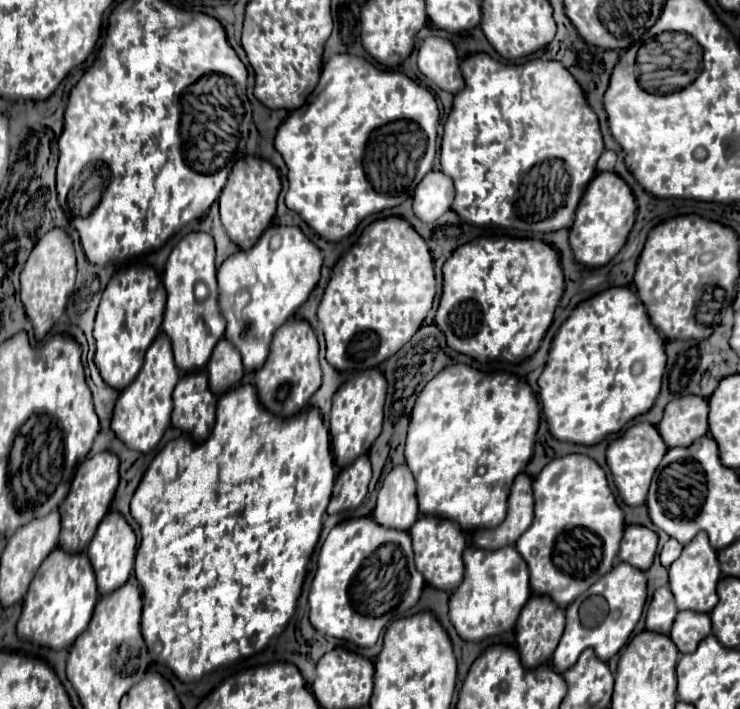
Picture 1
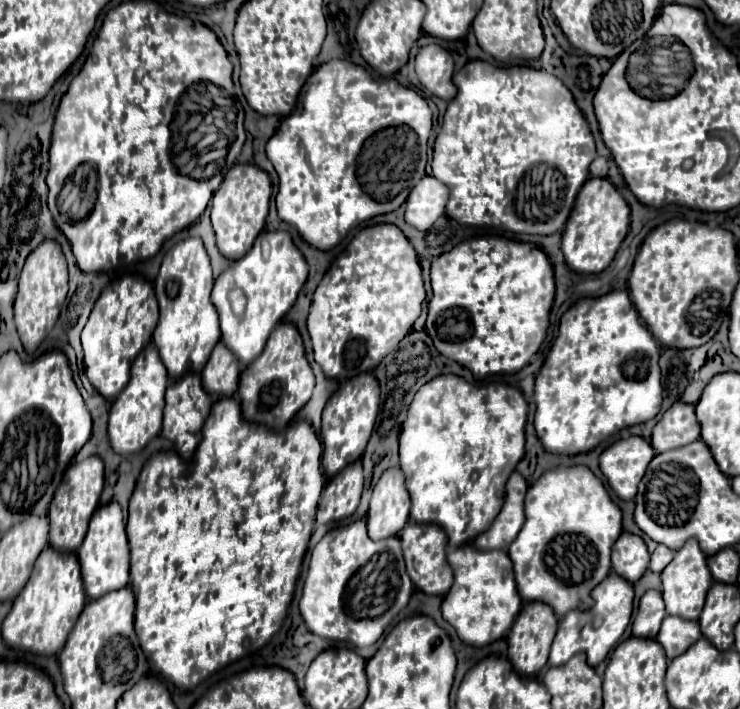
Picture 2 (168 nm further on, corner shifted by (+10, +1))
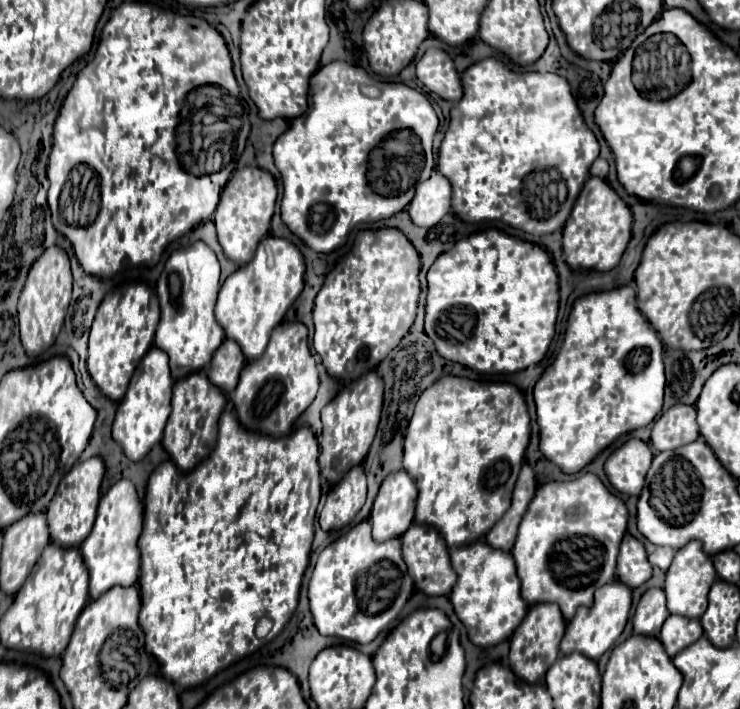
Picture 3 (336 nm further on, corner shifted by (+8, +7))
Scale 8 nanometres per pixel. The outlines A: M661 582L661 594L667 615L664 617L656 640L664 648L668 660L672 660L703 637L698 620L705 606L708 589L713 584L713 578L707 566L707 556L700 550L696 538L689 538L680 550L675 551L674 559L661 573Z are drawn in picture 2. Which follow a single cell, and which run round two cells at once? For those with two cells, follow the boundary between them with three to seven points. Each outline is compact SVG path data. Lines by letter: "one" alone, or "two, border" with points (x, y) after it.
A: two, border (667, 615), (677, 615), (685, 619), (695, 619), (697, 621)

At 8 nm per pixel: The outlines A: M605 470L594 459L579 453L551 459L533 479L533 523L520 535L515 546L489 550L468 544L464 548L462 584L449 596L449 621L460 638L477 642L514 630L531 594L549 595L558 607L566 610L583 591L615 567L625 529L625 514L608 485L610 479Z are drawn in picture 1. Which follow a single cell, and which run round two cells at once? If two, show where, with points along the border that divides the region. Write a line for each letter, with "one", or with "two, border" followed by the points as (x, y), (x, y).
A: two, border (515, 546), (515, 549), (527, 566), (528, 583), (531, 593)

